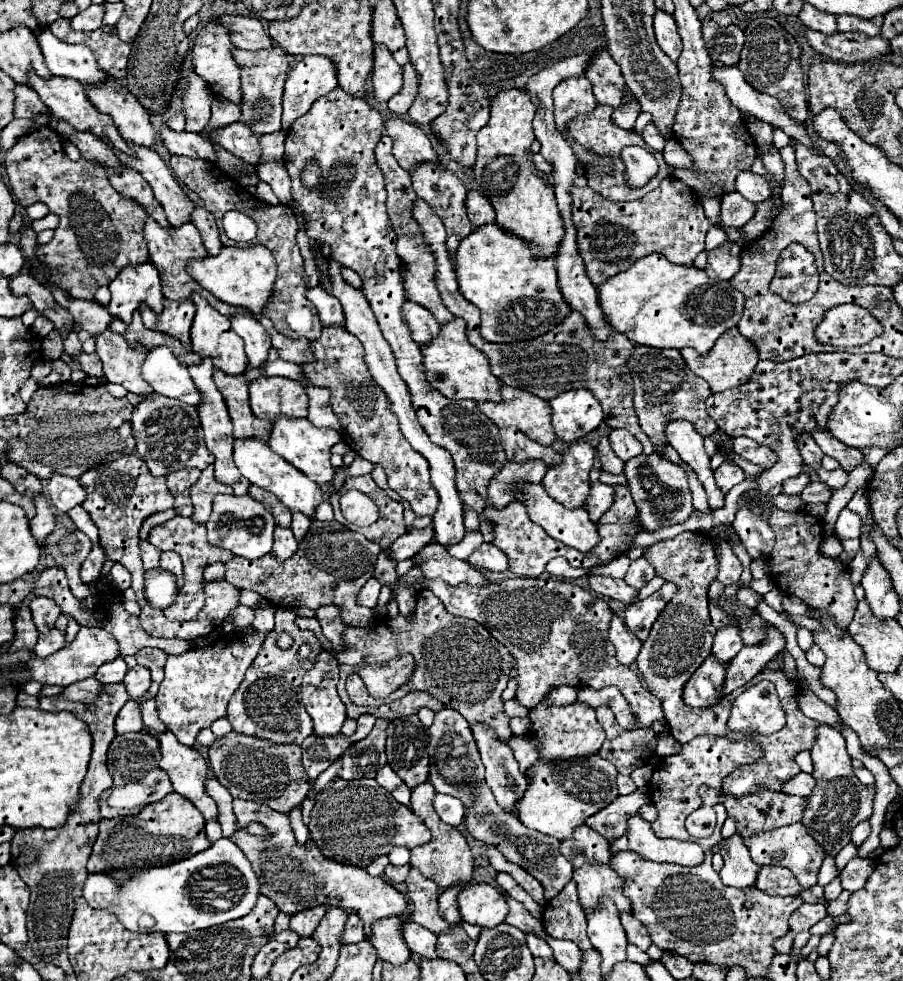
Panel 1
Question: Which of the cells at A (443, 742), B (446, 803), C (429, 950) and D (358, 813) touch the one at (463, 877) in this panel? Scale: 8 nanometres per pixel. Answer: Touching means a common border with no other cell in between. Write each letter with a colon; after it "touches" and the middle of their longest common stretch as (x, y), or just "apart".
A: touches (433, 786)
B: touches (439, 816)
C: apart
D: touches (423, 824)

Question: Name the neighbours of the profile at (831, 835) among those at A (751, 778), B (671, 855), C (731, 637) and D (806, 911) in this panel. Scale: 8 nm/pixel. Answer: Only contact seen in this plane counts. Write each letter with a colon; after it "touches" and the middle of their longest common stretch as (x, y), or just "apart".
A: touches (816, 737)
B: apart
C: apart
D: apart

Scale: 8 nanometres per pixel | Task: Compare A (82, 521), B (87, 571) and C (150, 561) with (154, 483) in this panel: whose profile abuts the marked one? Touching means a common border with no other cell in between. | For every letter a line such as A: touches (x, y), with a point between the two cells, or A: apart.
A: touches (92, 521)
B: touches (103, 550)
C: touches (140, 556)

